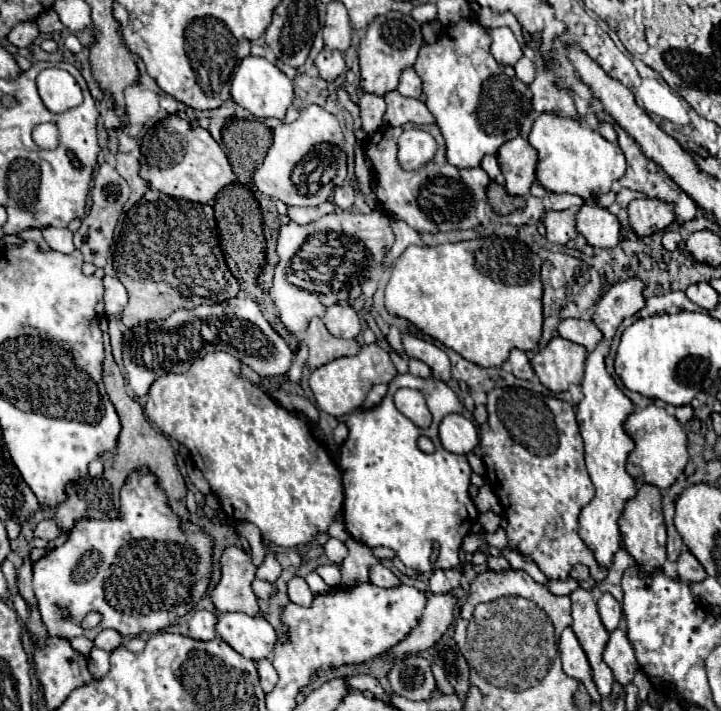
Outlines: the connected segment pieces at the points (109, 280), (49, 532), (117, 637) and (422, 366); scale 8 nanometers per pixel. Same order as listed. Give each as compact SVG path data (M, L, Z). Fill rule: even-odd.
M105 276L103 278L103 286L105 286L105 316L107 318L121 318L121 312L127 304L127 292L123 288L123 284L113 278L113 276Z
M51 518L41 520L41 522L37 524L37 528L35 528L35 536L37 536L37 538L43 538L43 540L47 540L47 542L55 540L59 534L61 534L61 530L57 528L57 524L53 524Z
M107 628L107 630L103 630L93 642L95 642L95 646L99 646L99 648L111 652L111 650L117 648L123 640L125 640L125 638L123 638L121 632L117 632L117 630L109 630L109 628Z
M409 358L409 372L411 372L413 376L419 376L419 378L431 378L431 376L433 376L433 374L431 374L431 368L429 368L425 362L415 360L415 358Z

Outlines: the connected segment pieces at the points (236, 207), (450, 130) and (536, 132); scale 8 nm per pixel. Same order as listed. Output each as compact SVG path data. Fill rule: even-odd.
M239 182L225 186L217 194L215 202L217 202L213 206L215 208L215 220L217 220L217 228L219 228L219 236L221 236L221 248L225 252L227 266L237 276L237 280L241 284L241 290L261 306L261 312L263 312L265 320L269 320L269 324L281 334L291 350L297 352L299 340L281 324L273 300L257 284L257 276L259 276L261 268L265 266L265 236L263 236L263 224L261 224L263 216L261 216L259 202L255 200L253 192L245 184L239 184Z
M461 18L459 22L455 22L455 24L451 24L445 32L443 32L443 36L437 40L437 42L433 42L433 44L423 44L423 48L421 48L421 52L419 52L419 58L417 58L417 62L415 62L415 70L417 70L417 74L421 76L421 80L423 80L423 92L427 94L427 108L433 112L433 116L437 118L437 124L439 124L439 128L441 128L441 134L443 134L443 138L445 138L445 142L447 142L447 162L449 164L453 164L453 166L457 166L457 168L473 168L473 166L479 166L481 164L481 158L485 156L485 154L497 154L497 150L499 150L499 146L501 144L505 144L507 140L511 140L511 138L517 138L519 136L519 132L521 132L521 114L519 112L525 112L525 92L529 90L529 86L527 84L523 84L517 76L515 76L515 70L513 70L513 66L501 66L495 58L493 58L493 54L489 52L489 48L491 48L491 36L489 36L489 32L479 24L479 20L477 18Z
M543 112L535 122L529 134L529 144L537 150L537 178L541 186L549 192L569 192L581 196L585 202L593 202L601 194L609 192L613 182L619 180L625 170L627 162L623 150L613 142L605 140L597 130L587 126L581 120L547 114Z

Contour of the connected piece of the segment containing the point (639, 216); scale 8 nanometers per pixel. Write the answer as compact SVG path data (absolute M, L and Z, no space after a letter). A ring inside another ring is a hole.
M659 198L633 200L629 204L629 220L631 220L631 228L639 238L651 236L659 230L669 228L675 222L673 204Z

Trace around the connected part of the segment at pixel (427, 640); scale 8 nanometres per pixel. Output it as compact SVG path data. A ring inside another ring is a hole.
M453 594L429 596L421 624L401 644L397 644L393 650L389 650L389 654L393 658L401 658L405 654L417 654L417 652L433 646L451 626L453 614L455 614L455 604L457 604L457 598Z

